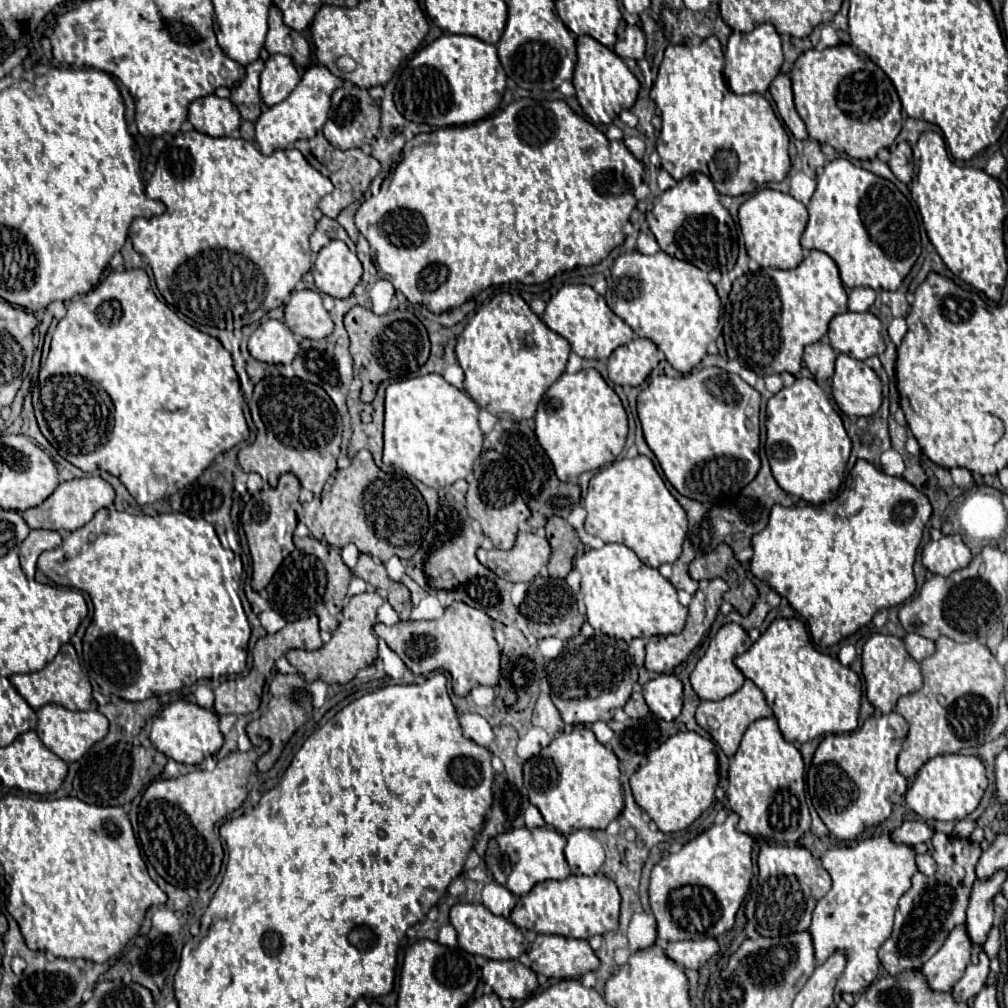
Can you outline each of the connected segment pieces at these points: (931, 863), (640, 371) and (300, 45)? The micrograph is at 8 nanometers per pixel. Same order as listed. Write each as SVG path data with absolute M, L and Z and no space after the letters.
M923 853L923 855L917 855L917 869L925 875L933 875L935 873L935 859L929 855L929 853Z
M633 339L629 345L617 347L607 363L609 379L617 385L641 385L657 367L657 347L649 339Z
M271 7L271 11L269 11L269 33L267 33L265 49L269 53L287 55L299 65L309 63L309 45L307 45L307 41L301 37L301 33L289 29L283 23L281 11L277 11L277 7Z

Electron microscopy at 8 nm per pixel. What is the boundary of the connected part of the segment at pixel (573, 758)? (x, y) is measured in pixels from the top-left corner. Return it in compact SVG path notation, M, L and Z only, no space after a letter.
M583 727L553 739L549 747L525 763L523 773L529 801L541 811L545 823L563 835L579 829L605 829L623 809L619 761L595 739L591 729Z

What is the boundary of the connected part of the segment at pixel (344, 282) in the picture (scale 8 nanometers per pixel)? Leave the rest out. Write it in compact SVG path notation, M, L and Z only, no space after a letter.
M331 239L317 255L313 277L319 293L343 299L353 293L361 279L361 261L343 241Z

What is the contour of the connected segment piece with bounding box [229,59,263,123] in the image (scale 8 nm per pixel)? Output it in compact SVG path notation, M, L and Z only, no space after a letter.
M257 59L247 65L245 79L231 89L231 103L239 109L241 119L255 123L261 115L261 97L259 97L259 73L263 69L263 61Z

